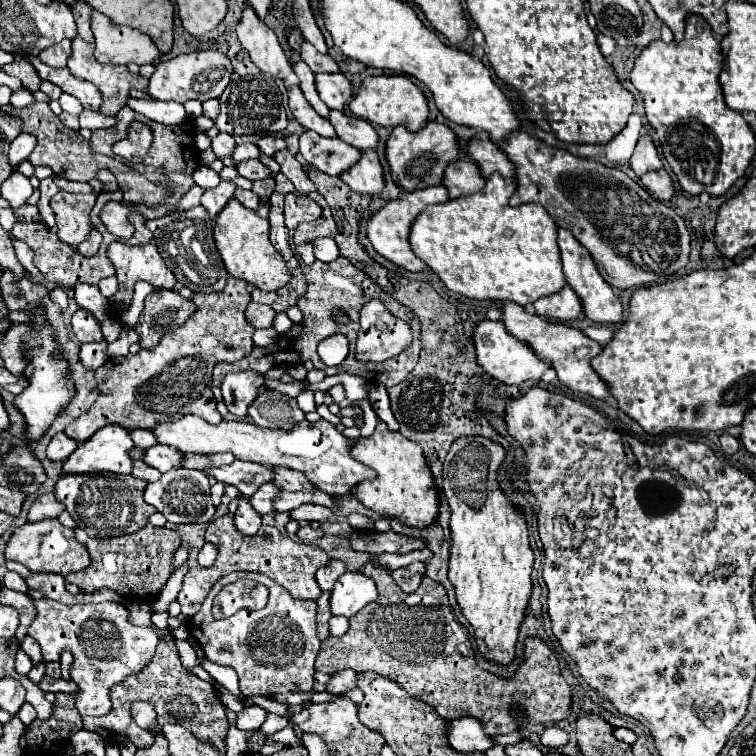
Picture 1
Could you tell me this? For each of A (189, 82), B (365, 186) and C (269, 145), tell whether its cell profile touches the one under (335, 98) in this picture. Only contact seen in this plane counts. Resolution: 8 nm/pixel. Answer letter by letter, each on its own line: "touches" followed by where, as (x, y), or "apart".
A: apart
B: apart
C: apart

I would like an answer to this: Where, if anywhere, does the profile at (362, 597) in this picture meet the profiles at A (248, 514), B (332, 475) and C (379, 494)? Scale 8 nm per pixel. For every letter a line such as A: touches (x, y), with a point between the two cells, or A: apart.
A: apart
B: apart
C: apart

